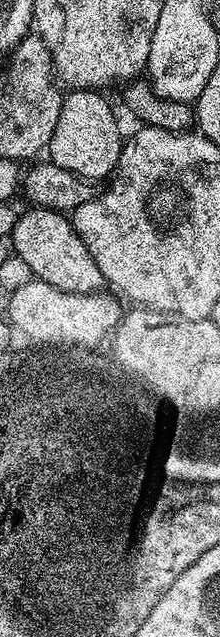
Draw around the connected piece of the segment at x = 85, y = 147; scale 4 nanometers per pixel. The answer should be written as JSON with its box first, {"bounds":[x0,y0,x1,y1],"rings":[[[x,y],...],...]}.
{"bounds":[46,89,122,179],"rings":[[[74,89],[65,96],[58,115],[58,127],[46,150],[51,164],[75,173],[81,179],[115,174],[122,161],[122,137],[116,113],[103,92],[95,89]]]}

